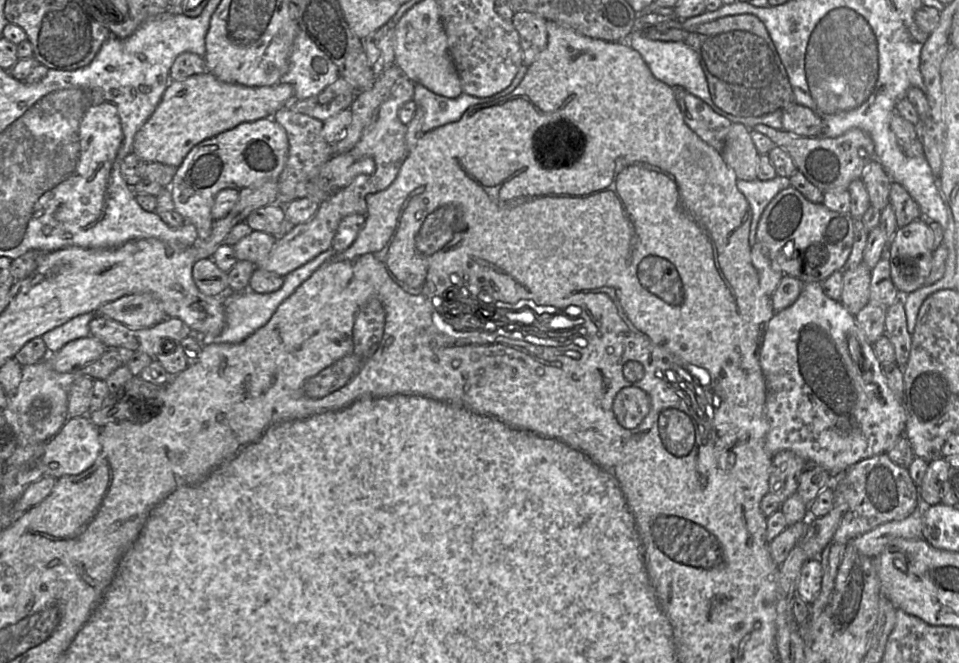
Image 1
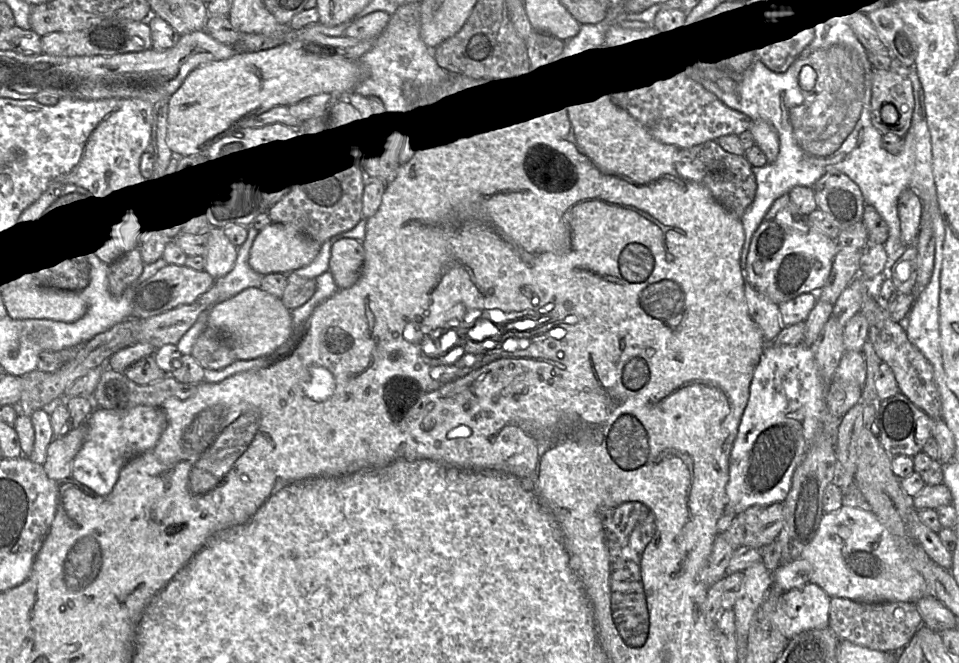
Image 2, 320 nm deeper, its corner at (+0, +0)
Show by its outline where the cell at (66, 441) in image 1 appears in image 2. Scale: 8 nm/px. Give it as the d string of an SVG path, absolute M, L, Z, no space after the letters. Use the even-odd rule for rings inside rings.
M158 406L97 408L87 418L86 423L86 437L73 460L71 478L98 495L106 495L112 491L122 468L135 457L153 448L159 441L166 427L166 415Z

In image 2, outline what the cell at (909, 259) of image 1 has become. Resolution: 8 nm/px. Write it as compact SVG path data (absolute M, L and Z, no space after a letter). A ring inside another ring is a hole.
M907 188L900 194L897 208L903 244L906 246L916 244L922 216L919 197L911 188Z

